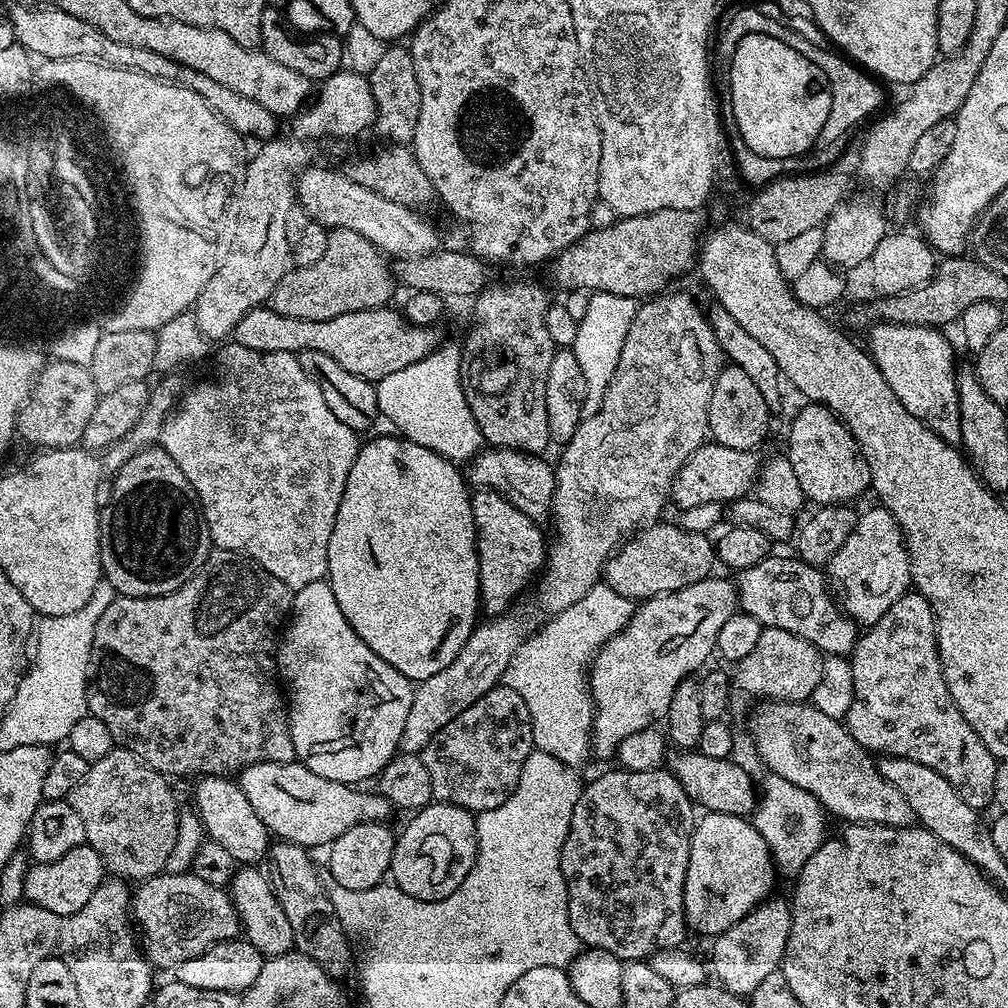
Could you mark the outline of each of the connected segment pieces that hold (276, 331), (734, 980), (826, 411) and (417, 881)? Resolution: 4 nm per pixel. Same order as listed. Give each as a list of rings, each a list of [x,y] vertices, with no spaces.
[[[270,306],[251,308],[238,322],[234,331],[235,343],[259,352],[302,353],[314,350],[334,358],[342,370],[360,376],[364,380],[379,382],[386,374],[394,374],[402,366],[418,361],[430,348],[428,332],[423,327],[396,328],[402,324],[402,316],[395,307],[385,306],[374,311],[342,314],[329,320],[299,320],[286,318]]]
[[[787,899],[770,900],[756,904],[752,911],[747,912],[734,926],[730,926],[711,941],[711,971],[727,991],[735,992],[744,998],[763,982],[769,974],[774,974],[782,964],[786,942],[790,938],[792,910]]]
[[[815,402],[805,403],[804,410],[793,420],[786,458],[802,482],[802,490],[816,506],[848,506],[872,486],[870,466],[852,437],[852,432],[829,408]]]
[[[433,802],[427,804],[425,808],[419,809],[416,816],[404,829],[399,829],[392,855],[392,866],[390,876],[395,887],[401,888],[410,898],[415,900],[441,900],[458,886],[470,874],[472,867],[476,865],[476,853],[478,851],[476,842],[476,816],[469,812],[467,808],[457,804],[442,804]]]

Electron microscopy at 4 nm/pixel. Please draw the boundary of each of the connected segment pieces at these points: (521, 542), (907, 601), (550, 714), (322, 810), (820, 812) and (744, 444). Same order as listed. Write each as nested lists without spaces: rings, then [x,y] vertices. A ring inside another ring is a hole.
[[[484,486],[471,493],[472,513],[474,514],[474,526],[476,527],[476,553],[480,563],[480,598],[485,609],[495,614],[504,611],[509,605],[508,599],[523,586],[535,569],[535,572],[545,561],[546,540],[540,537],[541,525],[531,520],[518,506],[514,506],[501,492],[493,492],[491,488]]]
[[[909,590],[865,632],[868,633],[865,636],[863,633],[857,639],[850,654],[856,700],[846,717],[848,733],[861,748],[871,753],[877,751],[880,754],[905,756],[914,762],[922,762],[922,766],[930,766],[930,770],[942,774],[946,782],[956,787],[960,797],[969,806],[984,810],[996,798],[994,778],[998,760],[990,754],[990,750],[986,750],[982,738],[974,734],[966,718],[962,718],[946,686],[946,678],[940,665],[940,651],[936,645],[936,615],[932,612],[930,602],[921,592]]]
[[[607,582],[597,583],[586,596],[572,606],[559,610],[532,635],[512,656],[503,675],[503,685],[518,692],[530,712],[533,747],[550,754],[563,765],[576,770],[588,758],[595,723],[595,704],[591,692],[590,673],[595,658],[614,637],[624,631],[637,605]]]
[[[249,764],[241,772],[244,773],[238,777],[240,789],[273,837],[315,850],[319,844],[331,845],[358,822],[357,817],[352,816],[353,789],[314,774],[305,764]]]
[[[768,774],[764,780],[764,793],[759,793],[755,805],[754,825],[762,836],[777,869],[799,873],[802,866],[825,842],[824,816],[826,809],[818,797],[802,790],[782,776]],[[760,800],[760,805],[759,804]]]
[[[735,366],[721,367],[708,407],[708,430],[715,443],[751,453],[763,442],[768,432],[768,412],[770,405],[766,398],[762,398],[762,390],[754,386],[746,370]]]

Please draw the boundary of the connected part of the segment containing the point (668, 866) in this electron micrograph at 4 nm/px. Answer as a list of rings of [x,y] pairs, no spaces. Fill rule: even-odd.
[[[657,766],[641,772],[604,772],[597,780],[592,780],[583,785],[580,797],[574,806],[574,814],[570,818],[570,830],[566,834],[566,842],[560,851],[560,865],[564,881],[568,887],[568,917],[574,934],[580,939],[581,945],[588,948],[601,948],[604,952],[614,954],[621,962],[629,960],[647,961],[650,956],[660,950],[681,947],[685,942],[684,932],[684,883],[686,882],[686,870],[690,862],[690,846],[692,845],[692,830],[694,827],[694,815],[692,808],[694,802],[686,794],[686,790],[678,782],[678,778],[663,767]]]

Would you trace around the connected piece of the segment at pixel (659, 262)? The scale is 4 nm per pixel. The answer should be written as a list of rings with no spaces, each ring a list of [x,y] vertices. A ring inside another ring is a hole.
[[[667,208],[645,216],[626,216],[613,232],[588,231],[575,246],[561,253],[560,280],[572,288],[648,298],[659,293],[667,276],[693,263],[692,220],[682,208]]]

